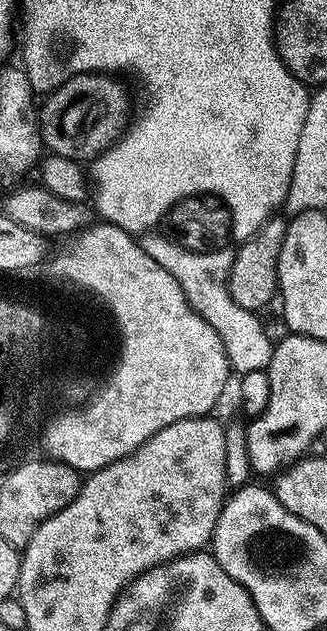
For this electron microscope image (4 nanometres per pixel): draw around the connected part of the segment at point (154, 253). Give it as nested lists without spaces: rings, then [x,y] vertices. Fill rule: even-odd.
[[[150,231],[140,238],[143,251],[159,263],[171,275],[175,275],[175,283],[183,287],[183,295],[187,299],[189,306],[197,312],[211,327],[215,327],[215,335],[223,343],[223,351],[229,360],[230,370],[234,374],[250,373],[256,369],[268,370],[273,354],[274,338],[269,338],[269,333],[265,330],[265,325],[260,321],[258,314],[251,309],[239,307],[235,299],[231,299],[229,294],[228,279],[233,262],[234,250],[226,247],[216,249],[210,253],[196,253],[187,251],[182,245],[162,235],[160,232]]]

